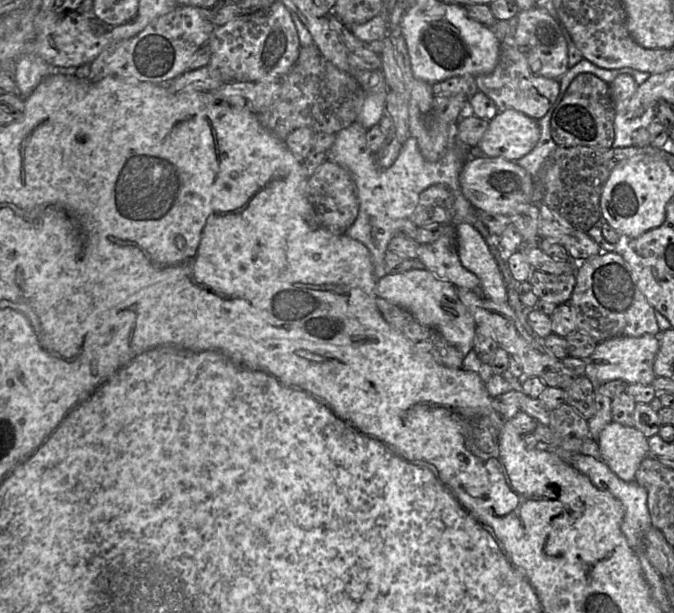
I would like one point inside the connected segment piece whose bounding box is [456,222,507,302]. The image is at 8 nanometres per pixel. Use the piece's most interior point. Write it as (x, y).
(475, 254)

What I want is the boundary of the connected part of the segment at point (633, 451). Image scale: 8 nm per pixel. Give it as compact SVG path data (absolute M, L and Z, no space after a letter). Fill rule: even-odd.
M609 423L597 438L602 461L623 481L634 482L644 458L649 456L648 438L634 427Z

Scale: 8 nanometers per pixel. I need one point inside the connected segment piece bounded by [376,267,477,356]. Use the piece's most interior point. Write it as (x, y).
(434, 303)

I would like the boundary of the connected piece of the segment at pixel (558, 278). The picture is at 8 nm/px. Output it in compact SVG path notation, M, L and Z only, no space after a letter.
M533 269L527 281L539 299L559 305L569 303L576 284L576 272L554 275Z

